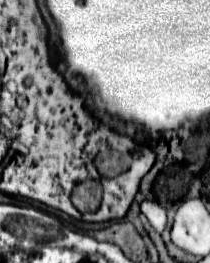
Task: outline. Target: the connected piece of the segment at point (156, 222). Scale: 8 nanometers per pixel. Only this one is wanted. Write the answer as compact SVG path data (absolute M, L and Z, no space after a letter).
M147 199L147 201L141 203L141 213L151 221L151 225L157 231L163 231L167 227L167 209L161 203Z

